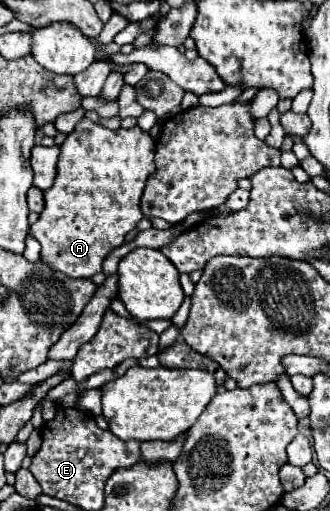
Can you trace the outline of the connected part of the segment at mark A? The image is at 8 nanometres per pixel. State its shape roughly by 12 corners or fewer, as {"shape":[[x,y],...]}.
{"shape":[[82,119],[28,235],[72,279],[144,217],[154,139]]}

